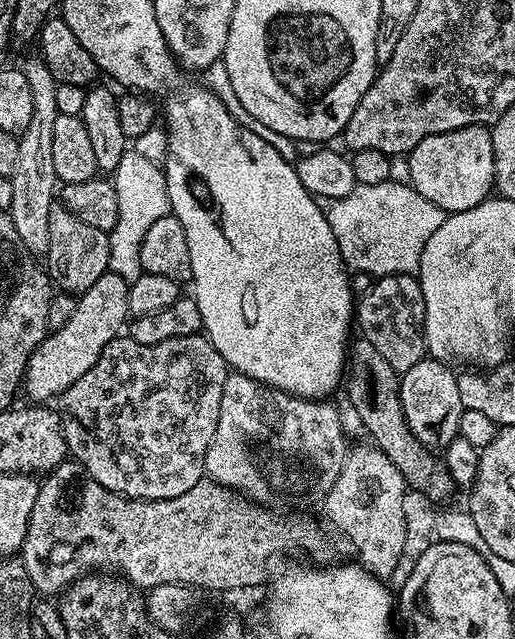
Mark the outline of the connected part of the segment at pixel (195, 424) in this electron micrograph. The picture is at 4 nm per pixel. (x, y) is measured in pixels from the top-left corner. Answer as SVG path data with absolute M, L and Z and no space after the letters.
M181 295L169 307L153 311L153 315L134 318L129 325L132 338L113 338L101 351L97 363L61 394L68 454L101 487L137 501L164 501L185 495L189 487L204 480L207 452L209 443L213 443L213 431L217 431L221 391L229 366L217 347L200 332L202 327L194 296Z

